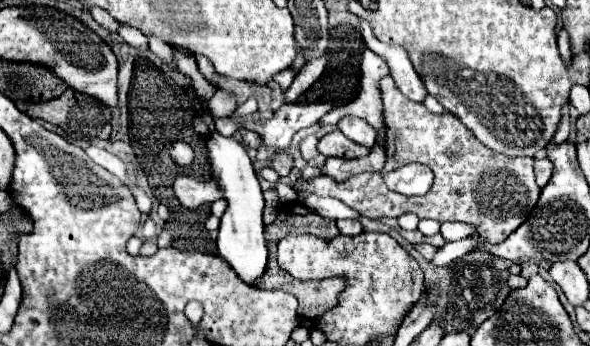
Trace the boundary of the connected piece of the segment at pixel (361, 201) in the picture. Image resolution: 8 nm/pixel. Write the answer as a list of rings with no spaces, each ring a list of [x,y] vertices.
[[[384,77],[380,83],[382,89],[382,101],[384,101],[384,121],[386,121],[386,165],[384,171],[394,171],[398,167],[410,165],[410,163],[426,163],[434,171],[434,185],[432,189],[422,197],[406,197],[396,191],[390,191],[382,179],[382,173],[360,173],[344,183],[336,183],[334,179],[320,175],[304,185],[298,185],[298,201],[304,201],[308,193],[316,193],[322,197],[336,197],[348,207],[356,209],[364,217],[372,219],[384,219],[384,217],[400,217],[404,213],[416,213],[420,219],[434,219],[434,221],[462,221],[472,223],[480,237],[492,245],[502,243],[508,239],[510,233],[514,233],[530,215],[530,211],[536,207],[536,201],[540,197],[540,187],[534,179],[534,159],[532,157],[506,157],[500,153],[494,153],[492,149],[484,147],[464,125],[458,117],[452,113],[446,115],[434,115],[430,113],[422,103],[410,101],[404,97],[398,87],[394,85],[392,77]]]

